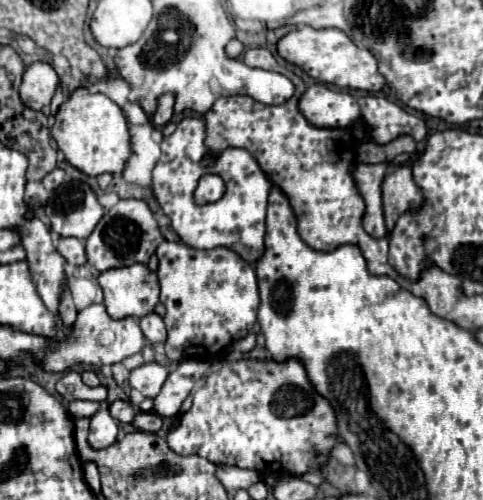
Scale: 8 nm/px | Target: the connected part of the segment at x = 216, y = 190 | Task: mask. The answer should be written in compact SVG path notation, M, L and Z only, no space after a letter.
M204 175L200 179L200 185L198 185L196 193L194 193L196 201L200 201L200 203L218 201L222 195L224 195L224 181L216 175Z

